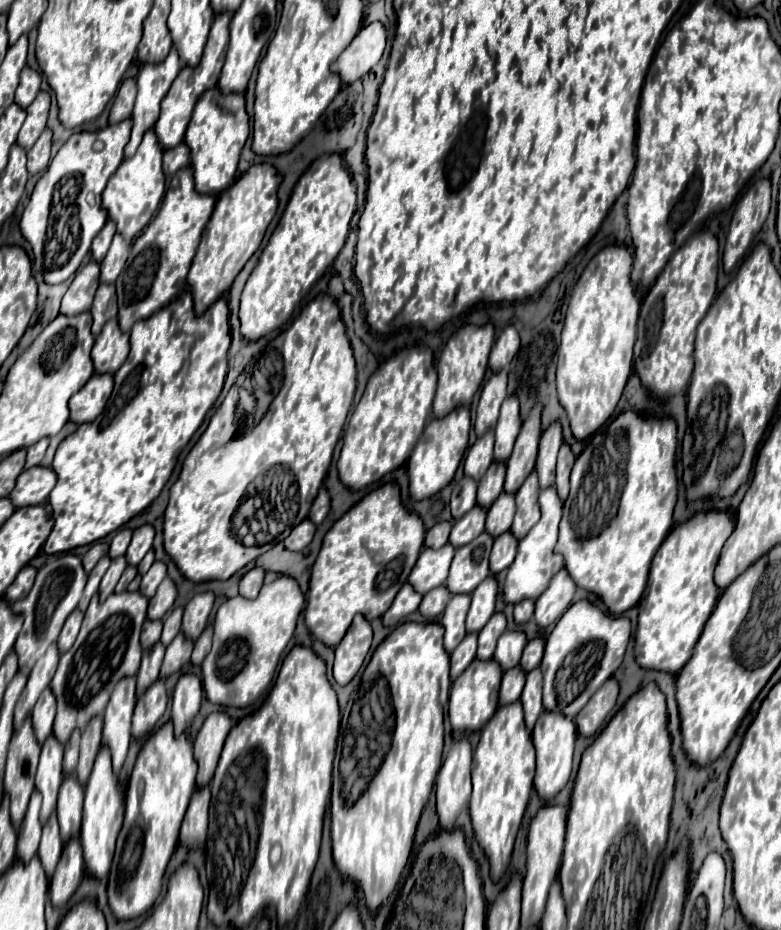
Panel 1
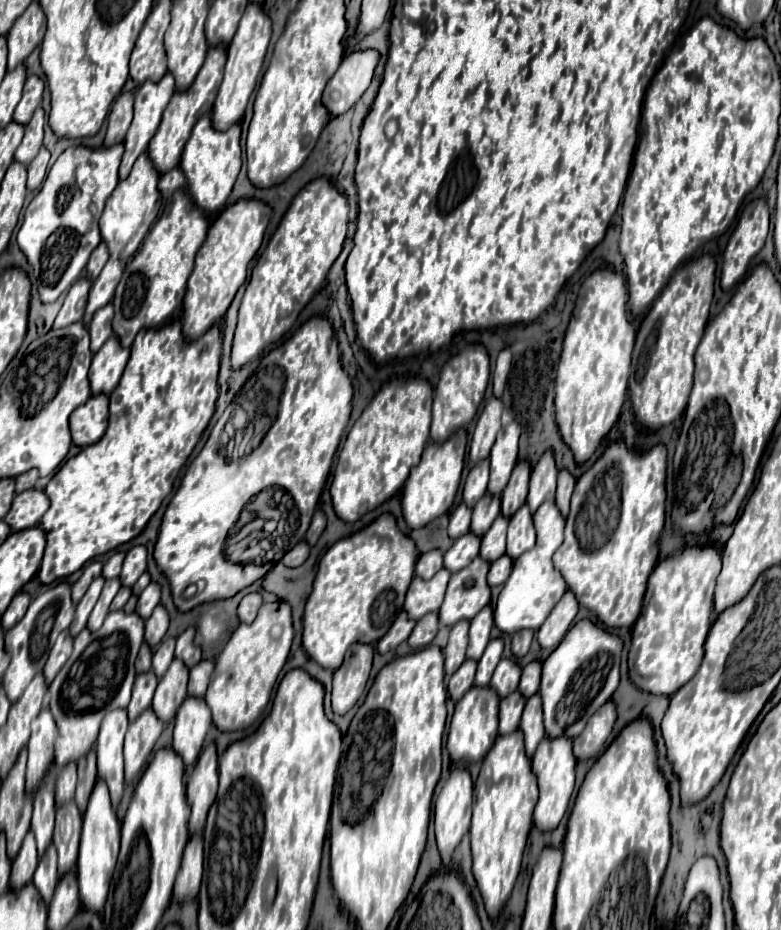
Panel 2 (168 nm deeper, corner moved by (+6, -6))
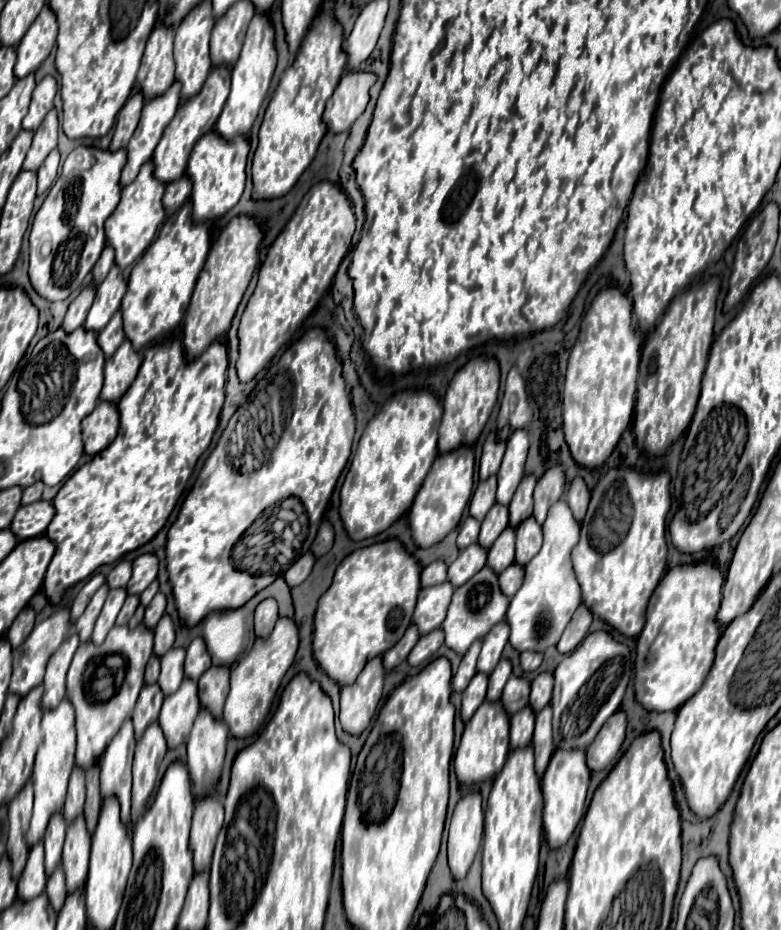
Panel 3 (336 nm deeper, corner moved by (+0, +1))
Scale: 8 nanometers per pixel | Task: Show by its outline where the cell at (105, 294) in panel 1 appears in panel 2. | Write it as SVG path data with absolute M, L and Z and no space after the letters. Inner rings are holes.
M110 302L102 310L94 312L94 318L88 324L88 332L92 338L92 344L90 344L92 352L96 352L106 342L106 338L112 336L112 304Z

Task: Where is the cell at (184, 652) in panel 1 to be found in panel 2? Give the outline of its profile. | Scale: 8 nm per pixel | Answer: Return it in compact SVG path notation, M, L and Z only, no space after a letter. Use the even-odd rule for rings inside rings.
M174 658L164 676L158 682L152 708L162 718L162 722L168 722L174 718L178 706L182 704L182 698L186 698L186 684L188 684L188 668L182 660Z

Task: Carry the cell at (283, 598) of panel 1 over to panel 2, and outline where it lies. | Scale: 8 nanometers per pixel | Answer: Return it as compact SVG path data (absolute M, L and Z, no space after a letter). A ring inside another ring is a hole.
M284 600L276 604L262 604L252 624L240 622L238 628L230 634L222 652L216 656L216 666L204 696L212 712L212 720L220 730L244 730L258 720L288 658L292 636L294 630L290 604Z

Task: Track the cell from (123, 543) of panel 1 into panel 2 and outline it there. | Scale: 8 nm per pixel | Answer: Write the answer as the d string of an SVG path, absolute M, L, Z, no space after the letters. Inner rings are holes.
M114 552L108 562L104 564L104 570L102 570L102 576L104 578L116 578L122 570L122 562L124 562L124 552Z

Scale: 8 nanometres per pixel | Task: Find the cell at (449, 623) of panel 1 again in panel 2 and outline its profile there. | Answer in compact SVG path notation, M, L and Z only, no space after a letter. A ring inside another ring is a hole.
M458 620L448 634L448 642L444 646L446 656L446 674L450 676L466 658L466 644L468 644L468 620Z

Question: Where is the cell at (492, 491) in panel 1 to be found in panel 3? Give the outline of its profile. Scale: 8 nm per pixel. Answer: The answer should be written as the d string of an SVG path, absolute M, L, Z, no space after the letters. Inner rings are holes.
M494 505L492 511L486 515L486 519L482 521L482 531L478 537L478 543L484 549L490 549L492 543L500 537L500 533L508 527L508 507L504 505Z

